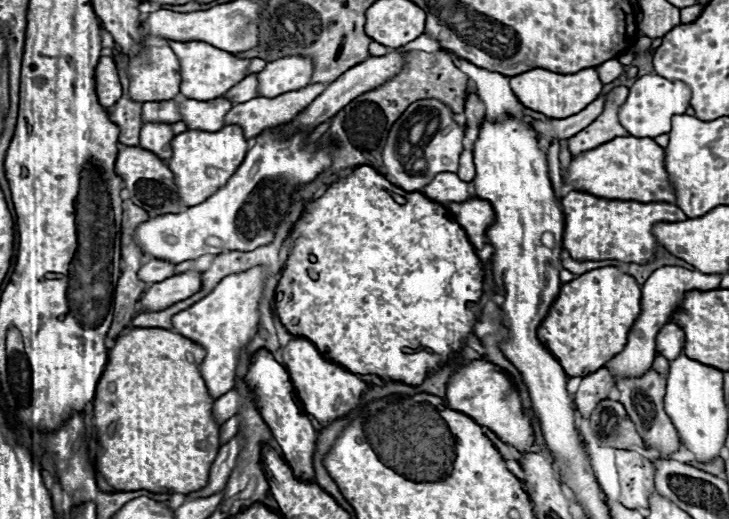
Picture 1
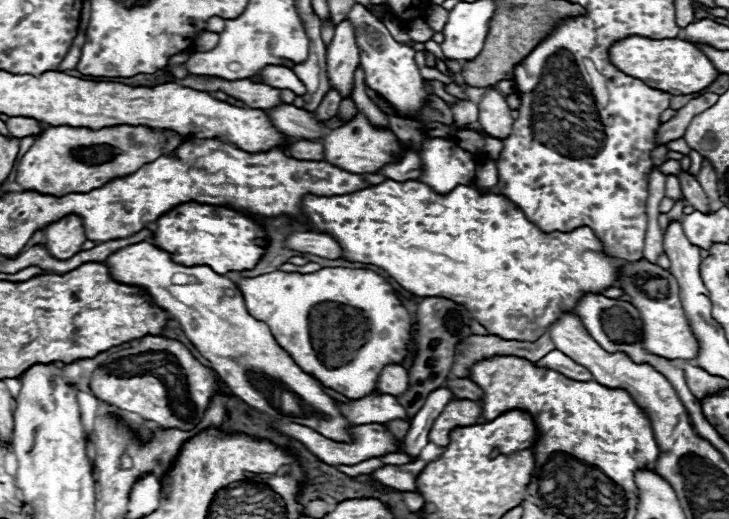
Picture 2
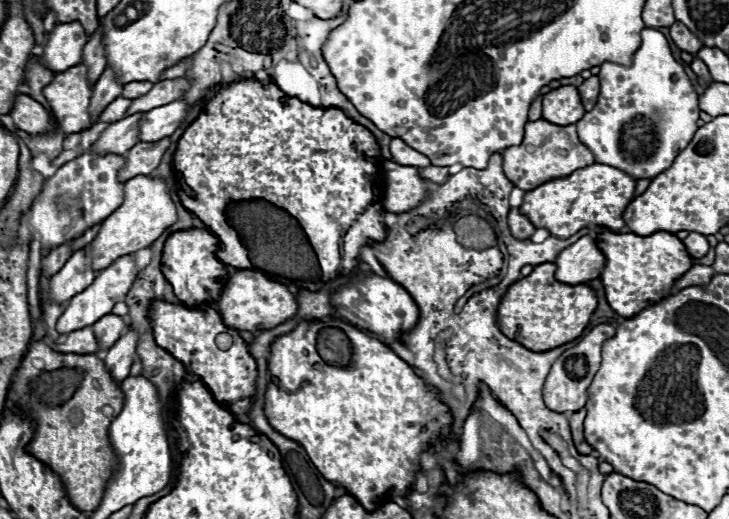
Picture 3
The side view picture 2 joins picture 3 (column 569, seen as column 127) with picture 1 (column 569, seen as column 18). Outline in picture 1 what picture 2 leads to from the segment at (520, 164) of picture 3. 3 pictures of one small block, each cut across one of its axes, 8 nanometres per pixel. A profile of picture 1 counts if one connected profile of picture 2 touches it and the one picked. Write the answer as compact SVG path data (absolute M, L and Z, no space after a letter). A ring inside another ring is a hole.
M618 136L592 150L580 152L578 156L570 160L570 166L562 174L562 180L564 184L574 184L574 188L580 192L592 192L592 196L604 196L608 200L668 200L668 202L674 202L672 184L664 168L664 150L652 138Z

